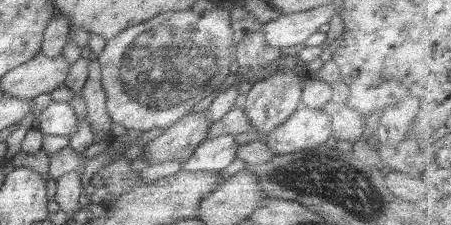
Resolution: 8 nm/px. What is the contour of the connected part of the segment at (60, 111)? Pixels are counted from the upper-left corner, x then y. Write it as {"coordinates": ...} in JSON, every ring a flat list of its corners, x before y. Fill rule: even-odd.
{"coordinates":[[52,101,40,111,36,119,37,129,41,134,68,137,76,131,75,125,80,121,68,102]]}

